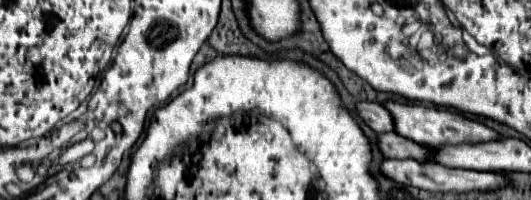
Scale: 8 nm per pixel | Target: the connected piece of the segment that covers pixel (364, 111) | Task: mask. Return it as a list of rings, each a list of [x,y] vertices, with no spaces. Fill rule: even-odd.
[[[358,102],[356,104],[356,112],[376,134],[392,132],[394,130],[392,116],[390,116],[390,112],[382,104],[376,104],[376,102]]]

